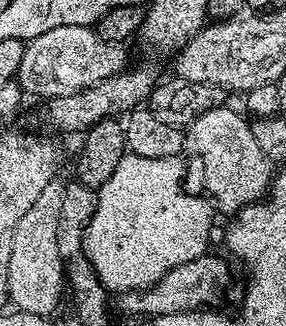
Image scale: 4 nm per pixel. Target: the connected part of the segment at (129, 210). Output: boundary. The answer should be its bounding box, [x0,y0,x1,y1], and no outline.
[84,152,216,294]

